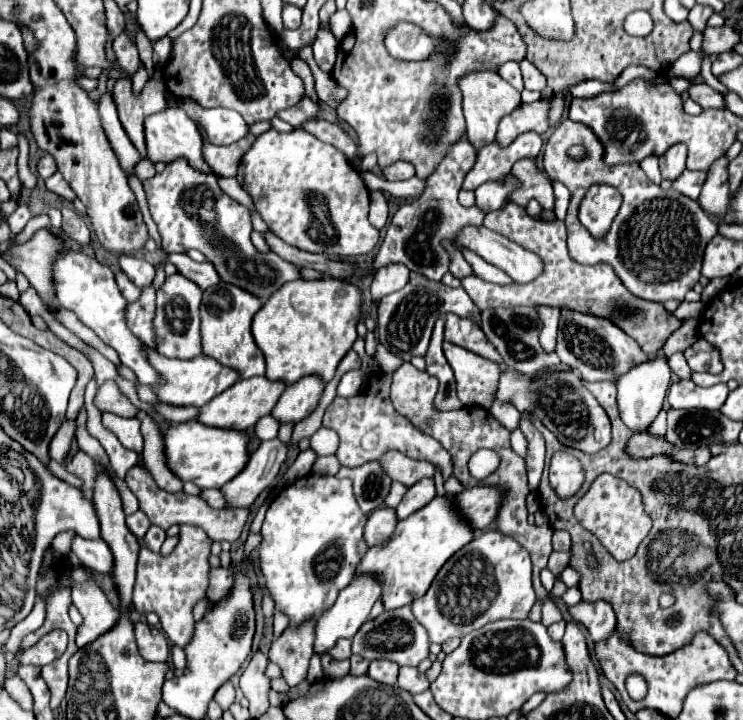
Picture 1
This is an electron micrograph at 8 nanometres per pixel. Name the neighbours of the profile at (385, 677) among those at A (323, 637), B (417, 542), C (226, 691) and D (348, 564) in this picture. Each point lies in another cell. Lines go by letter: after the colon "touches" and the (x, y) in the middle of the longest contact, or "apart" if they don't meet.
A: apart
B: apart
C: apart
D: apart

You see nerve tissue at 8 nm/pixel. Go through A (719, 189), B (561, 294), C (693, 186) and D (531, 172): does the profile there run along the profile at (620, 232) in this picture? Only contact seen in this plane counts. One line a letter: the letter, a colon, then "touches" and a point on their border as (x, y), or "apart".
A: touches (707, 212)
B: touches (609, 265)
C: touches (684, 195)
D: touches (548, 177)

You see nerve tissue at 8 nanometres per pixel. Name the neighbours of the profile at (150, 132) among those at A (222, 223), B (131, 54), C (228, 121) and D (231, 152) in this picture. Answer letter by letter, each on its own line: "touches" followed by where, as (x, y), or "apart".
A: touches (189, 164)
B: apart
C: touches (187, 114)
D: touches (202, 149)

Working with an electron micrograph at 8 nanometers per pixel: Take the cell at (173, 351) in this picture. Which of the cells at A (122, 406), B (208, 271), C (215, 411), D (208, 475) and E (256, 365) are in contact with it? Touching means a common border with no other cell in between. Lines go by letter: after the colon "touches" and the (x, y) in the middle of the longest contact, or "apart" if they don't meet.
A: apart
B: touches (190, 280)
C: apart
D: apart
E: touches (200, 321)

